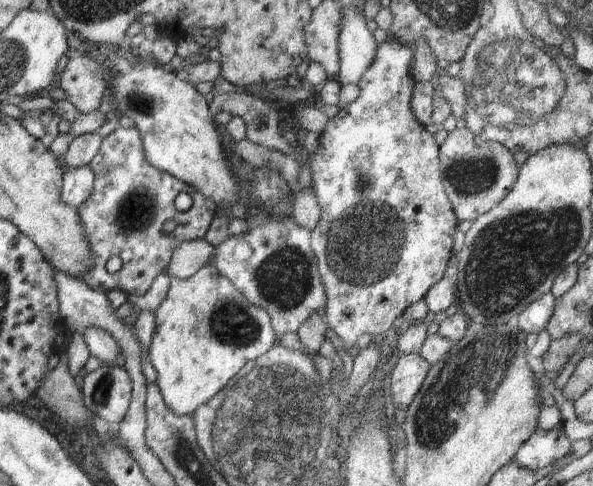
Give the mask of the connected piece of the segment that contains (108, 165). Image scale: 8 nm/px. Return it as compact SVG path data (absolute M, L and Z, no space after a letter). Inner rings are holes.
M119 127L103 138L88 166L95 174L94 189L76 209L85 236L89 238L93 268L80 279L97 292L123 290L127 295L143 296L159 274L167 274L172 252L177 246L204 238L215 216L215 202L201 196L193 186L149 164L141 134L135 127ZM181 192L189 194L193 201L185 212L175 208L175 198ZM169 220L174 222L175 229L167 234L163 224ZM111 256L119 256L122 262L121 269L114 274L105 269Z

